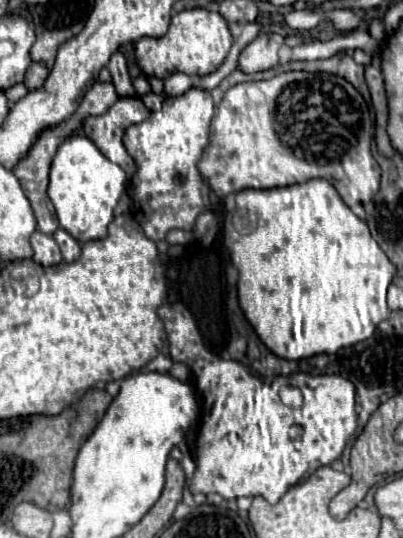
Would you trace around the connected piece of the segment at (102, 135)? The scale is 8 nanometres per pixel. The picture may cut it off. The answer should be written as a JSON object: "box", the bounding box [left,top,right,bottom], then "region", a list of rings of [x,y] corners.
{"box":[83,97,149,177],"region":[[[119,97],[113,107],[109,107],[103,115],[91,116],[84,119],[83,127],[86,136],[105,151],[107,159],[113,159],[113,163],[125,167],[125,173],[131,177],[135,173],[135,163],[131,155],[123,147],[123,133],[129,125],[141,123],[149,111],[145,109],[143,101],[139,97]]]}

